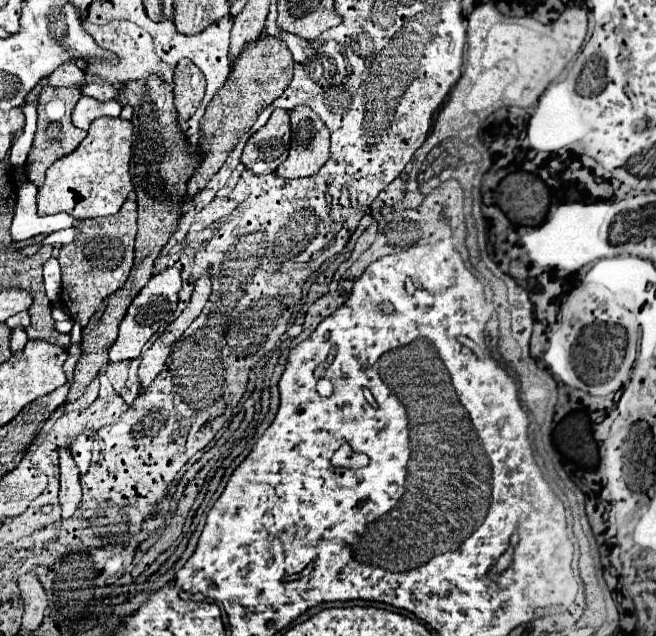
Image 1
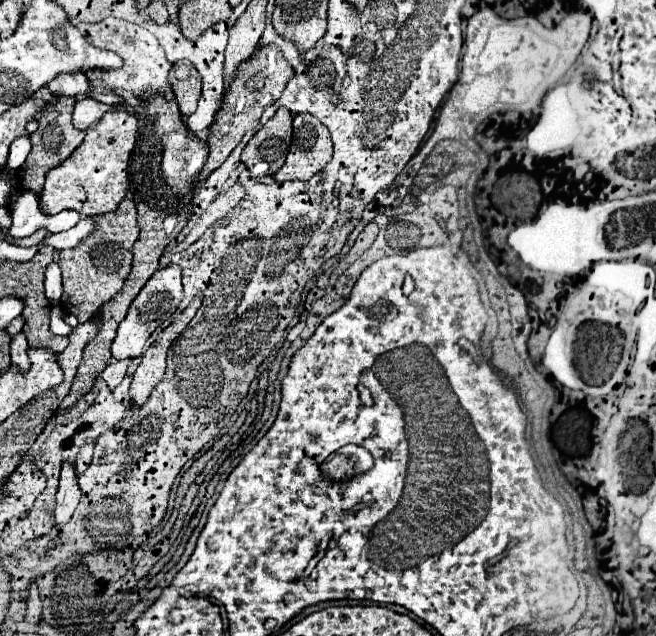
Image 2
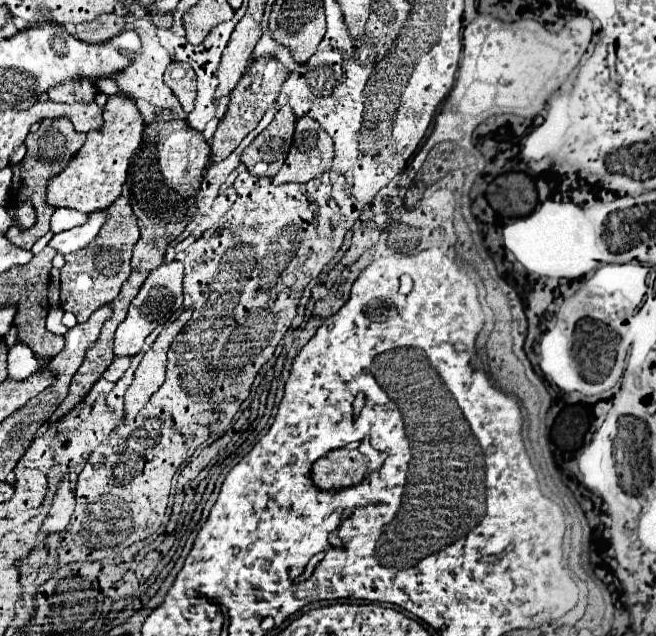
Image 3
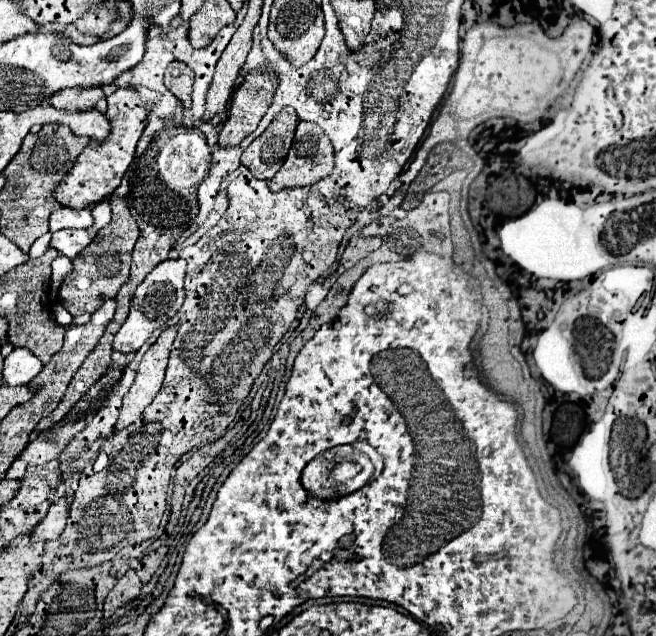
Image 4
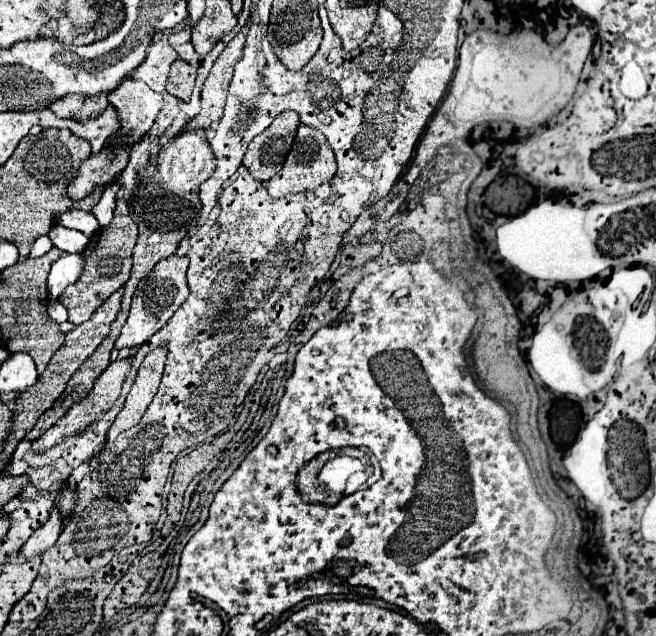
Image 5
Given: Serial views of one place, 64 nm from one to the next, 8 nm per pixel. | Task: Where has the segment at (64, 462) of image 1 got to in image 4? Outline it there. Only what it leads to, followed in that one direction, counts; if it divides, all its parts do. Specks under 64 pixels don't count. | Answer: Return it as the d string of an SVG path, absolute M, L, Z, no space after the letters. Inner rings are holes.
M58 498L46 518L36 526L36 530L32 532L32 538L30 542L36 544L36 542L48 542L48 540L56 540L62 532L64 532L64 526L66 526L66 518L68 518L68 500L66 498Z

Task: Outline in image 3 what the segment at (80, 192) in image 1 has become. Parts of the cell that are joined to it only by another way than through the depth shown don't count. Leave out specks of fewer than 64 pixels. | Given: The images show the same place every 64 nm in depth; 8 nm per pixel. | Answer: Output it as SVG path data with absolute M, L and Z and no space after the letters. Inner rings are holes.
M112 94L104 108L104 128L100 132L88 132L80 152L70 160L60 176L52 178L48 186L48 204L54 208L64 206L88 214L108 208L122 192L130 160L142 142L142 130L144 118L136 102L126 94Z

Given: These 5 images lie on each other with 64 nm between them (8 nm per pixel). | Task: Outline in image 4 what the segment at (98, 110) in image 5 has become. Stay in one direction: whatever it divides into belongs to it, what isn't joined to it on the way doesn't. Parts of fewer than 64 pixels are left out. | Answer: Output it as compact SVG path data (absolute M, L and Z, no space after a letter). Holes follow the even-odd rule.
M68 88L66 92L58 92L56 96L52 96L52 100L48 100L54 108L58 110L66 110L66 112L86 112L96 108L98 100L104 98L102 88L98 90L80 90L80 88Z

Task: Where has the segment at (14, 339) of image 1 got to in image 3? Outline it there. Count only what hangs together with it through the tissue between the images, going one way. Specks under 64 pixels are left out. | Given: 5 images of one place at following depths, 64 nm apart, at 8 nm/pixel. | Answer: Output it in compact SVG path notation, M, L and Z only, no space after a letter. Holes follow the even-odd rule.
M16 342L14 348L8 352L8 378L10 380L26 380L32 374L42 370L42 362L36 360L34 352L26 344Z

